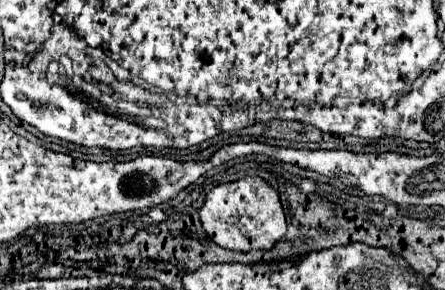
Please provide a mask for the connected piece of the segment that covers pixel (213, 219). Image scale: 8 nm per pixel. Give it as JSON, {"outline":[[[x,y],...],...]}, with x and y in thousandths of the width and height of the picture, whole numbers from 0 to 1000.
{"outline":[[[546,610],[537,624],[479,645],[474,686],[461,686],[447,748],[474,831],[501,859],[546,872],[564,859],[609,859],[645,797],[627,666],[587,610]]]}

